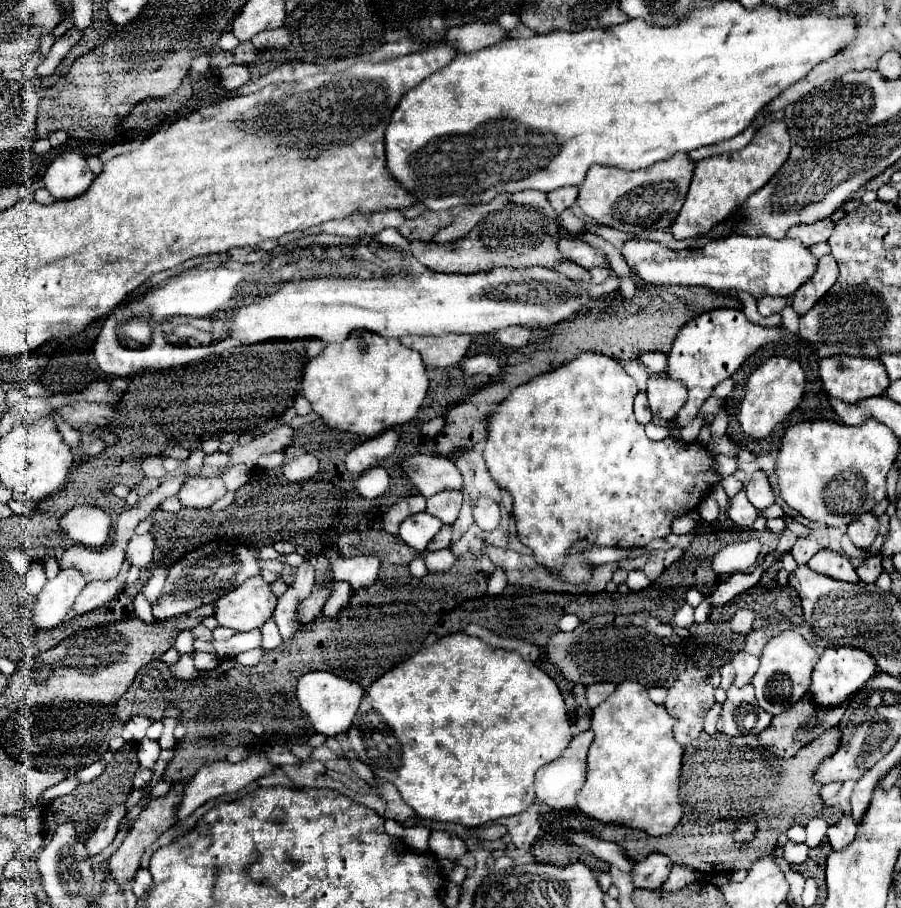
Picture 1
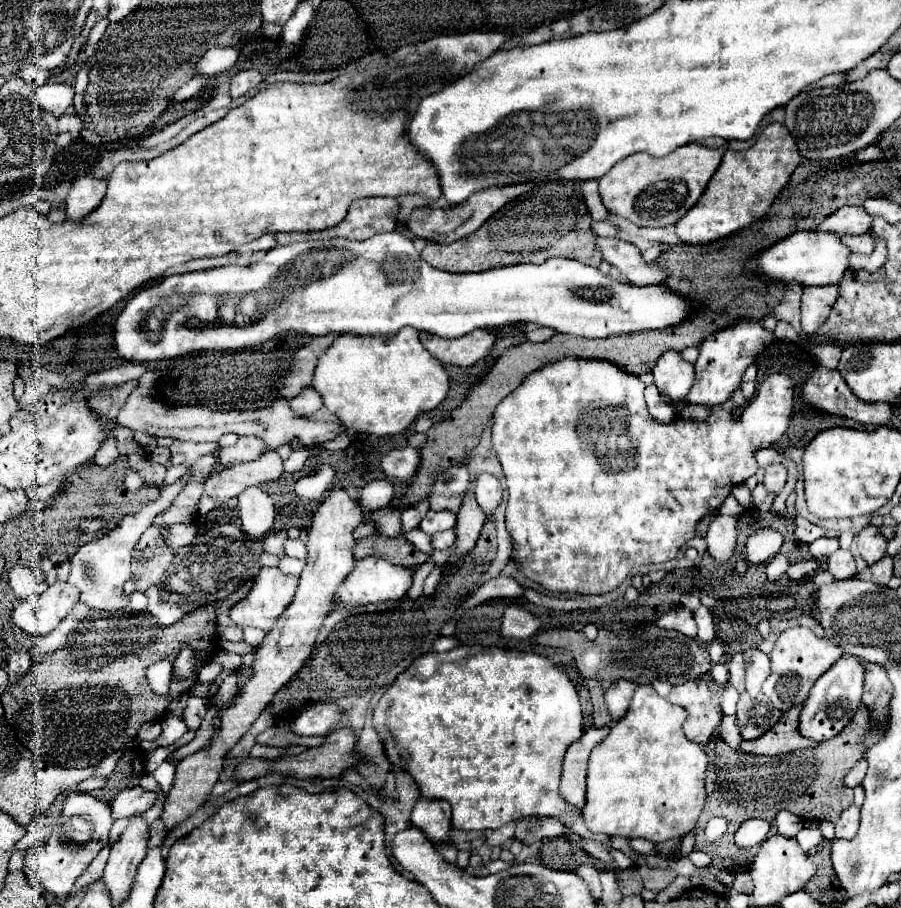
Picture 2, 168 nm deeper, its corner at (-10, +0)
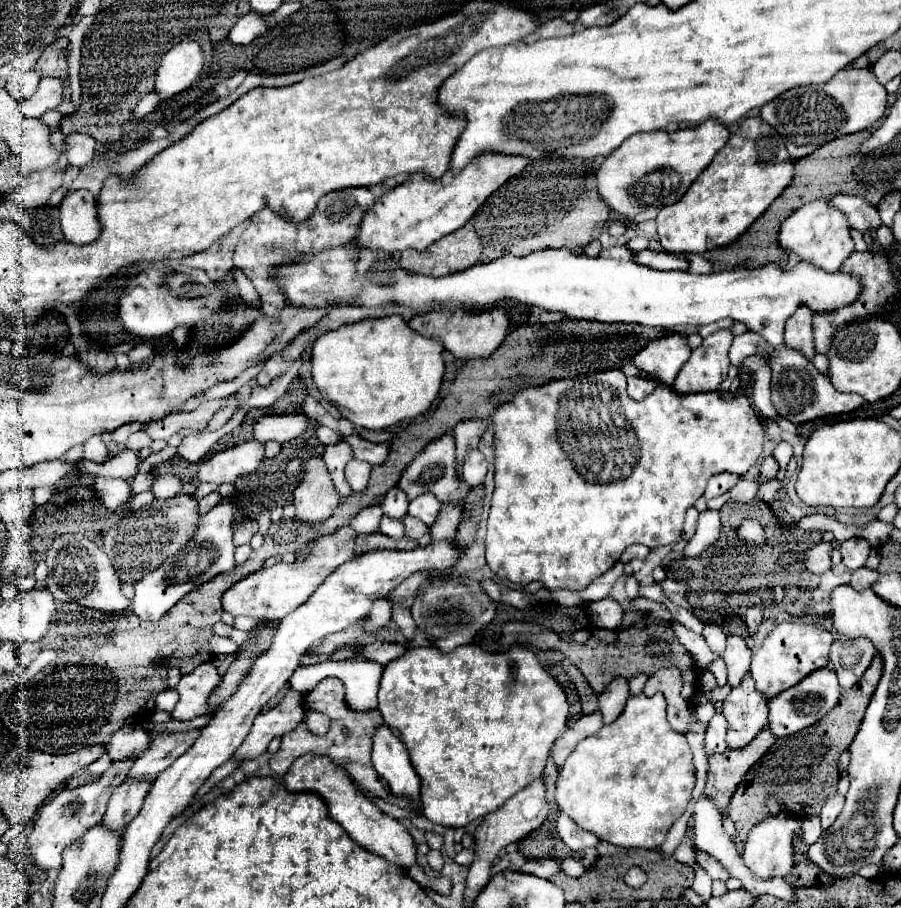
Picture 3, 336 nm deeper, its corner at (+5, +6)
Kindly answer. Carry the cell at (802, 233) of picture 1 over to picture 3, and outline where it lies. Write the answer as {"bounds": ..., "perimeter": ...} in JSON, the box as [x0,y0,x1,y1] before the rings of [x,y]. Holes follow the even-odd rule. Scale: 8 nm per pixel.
{"bounds":[829,195,881,233],"perimeter":[[[835,195],[835,197],[829,199],[829,205],[839,209],[847,217],[847,223],[853,229],[859,229],[863,233],[867,233],[869,229],[877,229],[881,225],[877,209],[869,201],[865,201],[861,197]]]}

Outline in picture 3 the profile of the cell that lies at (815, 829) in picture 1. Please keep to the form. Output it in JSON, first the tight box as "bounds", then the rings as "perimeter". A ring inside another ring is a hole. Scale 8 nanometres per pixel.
{"bounds":[803,817,821,845],"perimeter":[[[807,817],[805,821],[803,821],[803,839],[805,839],[805,843],[807,845],[811,845],[811,843],[815,843],[817,839],[819,839],[819,835],[821,835],[821,825],[819,825],[819,817]]]}

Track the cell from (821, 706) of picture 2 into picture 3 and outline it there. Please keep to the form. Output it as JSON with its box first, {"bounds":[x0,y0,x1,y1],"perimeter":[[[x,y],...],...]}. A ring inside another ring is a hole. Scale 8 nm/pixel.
{"bounds":[769,667,841,737],"perimeter":[[[829,667],[817,669],[815,673],[809,673],[803,681],[799,681],[793,689],[787,689],[781,693],[781,697],[775,697],[769,701],[769,727],[775,737],[785,737],[793,735],[813,723],[817,723],[821,717],[825,717],[839,701],[841,695],[841,685],[837,679],[837,673]]]}

